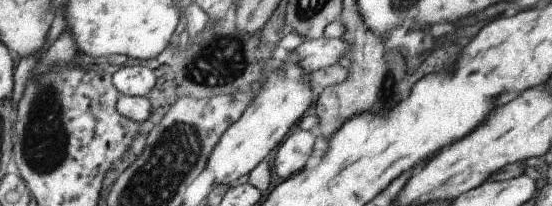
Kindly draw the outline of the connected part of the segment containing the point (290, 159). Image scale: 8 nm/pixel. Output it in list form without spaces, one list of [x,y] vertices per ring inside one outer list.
[[[297,129],[280,142],[274,155],[274,173],[280,179],[288,179],[303,168],[312,153],[313,139],[310,131]]]

